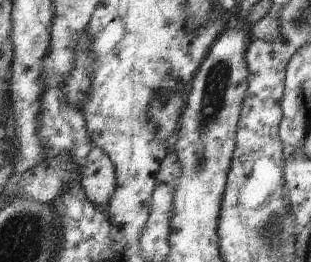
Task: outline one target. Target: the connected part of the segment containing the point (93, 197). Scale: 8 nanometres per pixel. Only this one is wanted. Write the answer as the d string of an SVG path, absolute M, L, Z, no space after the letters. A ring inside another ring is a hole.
M93 146L85 164L80 167L79 183L87 199L94 205L108 204L116 188L116 171L108 155Z

